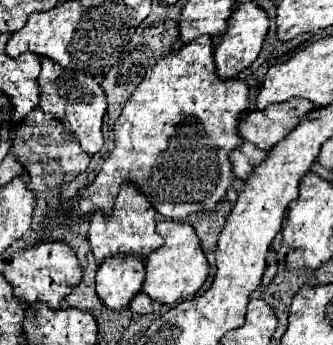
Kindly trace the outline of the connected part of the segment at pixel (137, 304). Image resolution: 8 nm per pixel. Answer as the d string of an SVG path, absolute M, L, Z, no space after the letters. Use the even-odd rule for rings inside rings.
M146 293L136 295L136 297L132 299L132 303L130 303L130 311L132 311L132 313L156 313L156 311L160 311L160 309L162 309L162 303L150 299Z

